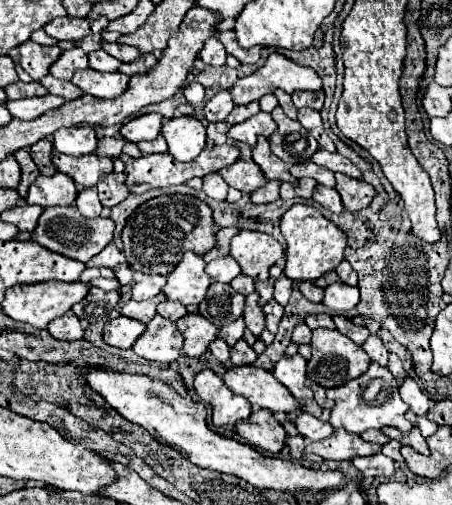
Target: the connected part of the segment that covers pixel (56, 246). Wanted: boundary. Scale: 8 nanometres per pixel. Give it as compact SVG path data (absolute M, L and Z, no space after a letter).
M67 206L67 208L45 208L39 224L31 236L31 240L39 242L45 248L51 248L57 254L63 254L67 258L75 258L79 262L87 262L91 260L99 250L103 250L111 240L113 240L113 230L115 230L115 222L111 218L83 218L75 206Z

